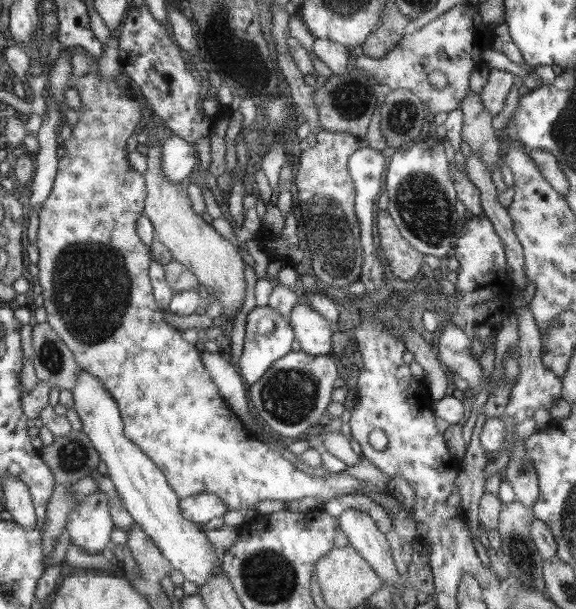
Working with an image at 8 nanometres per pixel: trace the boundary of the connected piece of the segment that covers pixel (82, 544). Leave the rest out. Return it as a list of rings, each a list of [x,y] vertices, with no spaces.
[[[102,491],[91,494],[74,506],[65,526],[71,543],[89,555],[102,553],[111,542],[115,524],[109,513],[108,500],[109,497]]]

